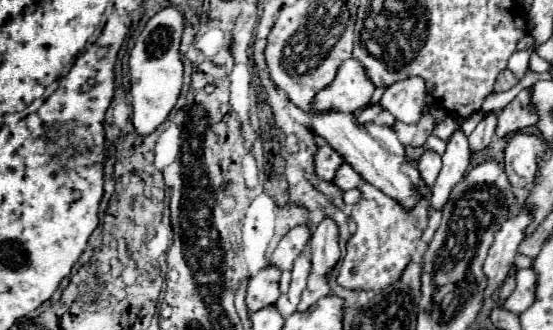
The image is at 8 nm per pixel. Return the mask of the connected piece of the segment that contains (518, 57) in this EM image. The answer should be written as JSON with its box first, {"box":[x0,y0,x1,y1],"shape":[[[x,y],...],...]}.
{"box":[507,50,531,82],"shape":[[[531,50],[515,51],[509,58],[507,69],[511,70],[520,82],[524,75],[529,72],[529,58]]]}

